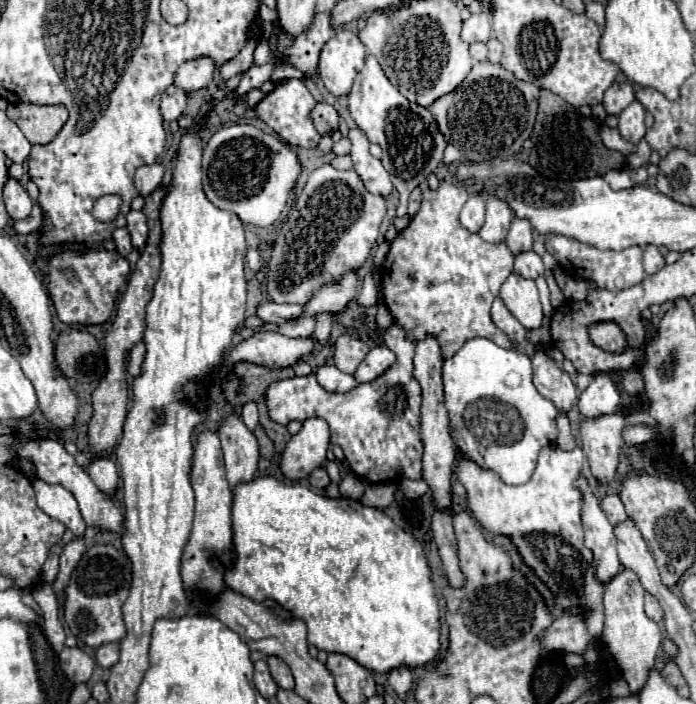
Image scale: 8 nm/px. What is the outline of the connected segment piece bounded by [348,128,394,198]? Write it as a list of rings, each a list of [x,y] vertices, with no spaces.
[[[358,128],[350,130],[348,138],[352,142],[350,156],[354,160],[354,170],[358,172],[358,176],[366,184],[366,188],[372,194],[380,194],[384,198],[390,196],[390,192],[392,192],[394,186],[392,186],[390,176],[388,176],[386,168],[382,166],[382,162],[370,154],[370,150],[368,150],[370,142],[368,142],[368,138]]]

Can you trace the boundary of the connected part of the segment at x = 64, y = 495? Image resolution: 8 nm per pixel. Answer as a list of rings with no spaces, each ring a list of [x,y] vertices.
[[[34,480],[34,492],[36,492],[36,502],[38,502],[40,510],[44,510],[48,516],[60,520],[62,524],[66,524],[74,536],[84,534],[86,524],[80,516],[78,504],[64,486],[50,486],[42,480]]]

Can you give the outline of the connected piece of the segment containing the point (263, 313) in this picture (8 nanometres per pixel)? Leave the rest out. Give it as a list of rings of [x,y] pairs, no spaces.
[[[262,302],[256,308],[256,316],[262,322],[274,322],[274,324],[282,324],[286,320],[294,320],[302,314],[302,306],[294,306],[294,304],[276,304],[276,302]]]

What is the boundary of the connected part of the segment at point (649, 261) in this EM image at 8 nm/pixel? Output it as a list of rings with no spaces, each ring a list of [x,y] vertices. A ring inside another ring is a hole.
[[[646,246],[644,248],[644,270],[646,274],[656,274],[662,266],[666,266],[664,256],[658,252],[656,246]]]

